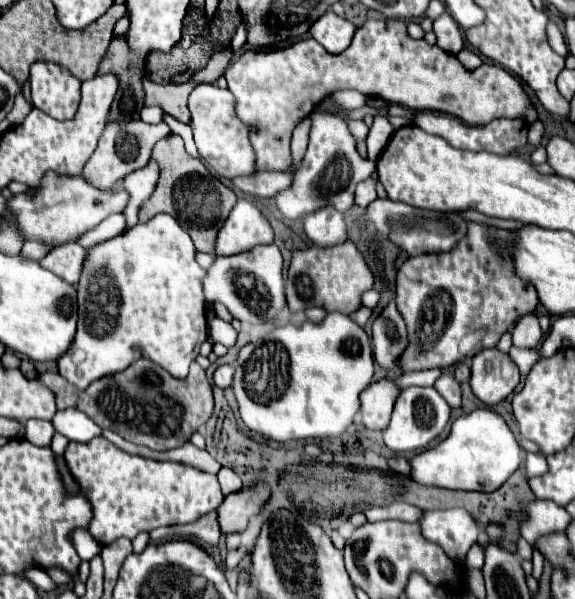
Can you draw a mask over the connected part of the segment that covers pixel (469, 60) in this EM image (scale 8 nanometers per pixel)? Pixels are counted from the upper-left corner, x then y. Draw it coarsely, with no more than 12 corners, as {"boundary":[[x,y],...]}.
{"boundary":[[461,51],[459,59],[467,69],[477,69],[483,59],[469,51]]}

